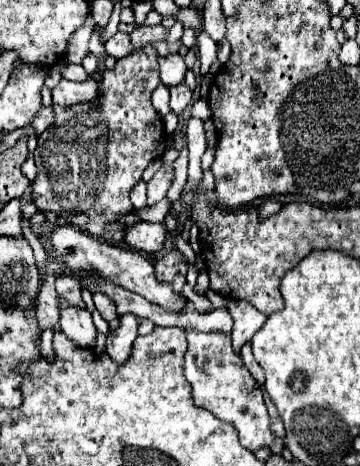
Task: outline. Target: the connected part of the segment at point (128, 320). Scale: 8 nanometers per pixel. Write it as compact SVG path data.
M134 314L120 316L120 326L114 332L110 332L108 340L106 340L106 352L112 356L112 360L116 360L120 364L124 360L128 360L132 344L138 336L138 322L140 322L140 318Z

